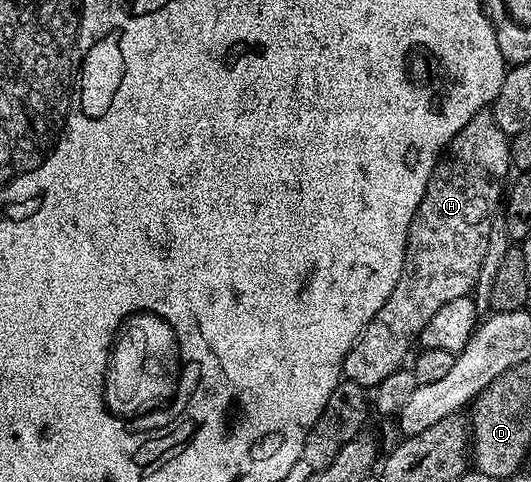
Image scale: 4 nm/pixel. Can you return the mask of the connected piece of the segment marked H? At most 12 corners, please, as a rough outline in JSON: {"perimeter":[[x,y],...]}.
{"perimeter":[[466,122],[408,227],[402,278],[344,359],[375,390],[473,291],[509,137]]}

